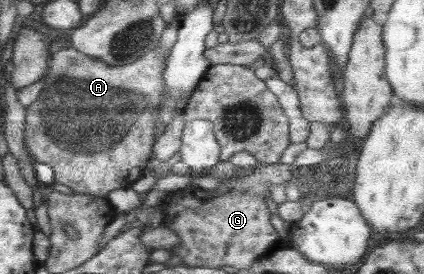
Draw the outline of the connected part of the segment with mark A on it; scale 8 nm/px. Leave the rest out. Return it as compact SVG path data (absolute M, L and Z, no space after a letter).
M64 48L58 52L53 53L49 58L49 66L47 74L45 76L45 87L41 90L38 98L28 107L25 112L26 127L24 130L24 146L30 153L30 156L36 162L43 162L51 166L54 172L54 182L59 184L65 184L77 194L89 194L98 197L106 197L111 191L131 186L137 179L143 176L143 172L147 168L149 160L152 159L152 147L158 138L160 128L154 124L154 118L156 118L156 108L158 103L162 100L162 96L166 96L162 84L162 70L165 69L165 61L167 61L167 55L171 53L171 50L163 52L163 54L157 54L152 51L147 52L129 64L123 64L123 66L107 66L105 62L97 60L91 56L75 50L75 48Z

